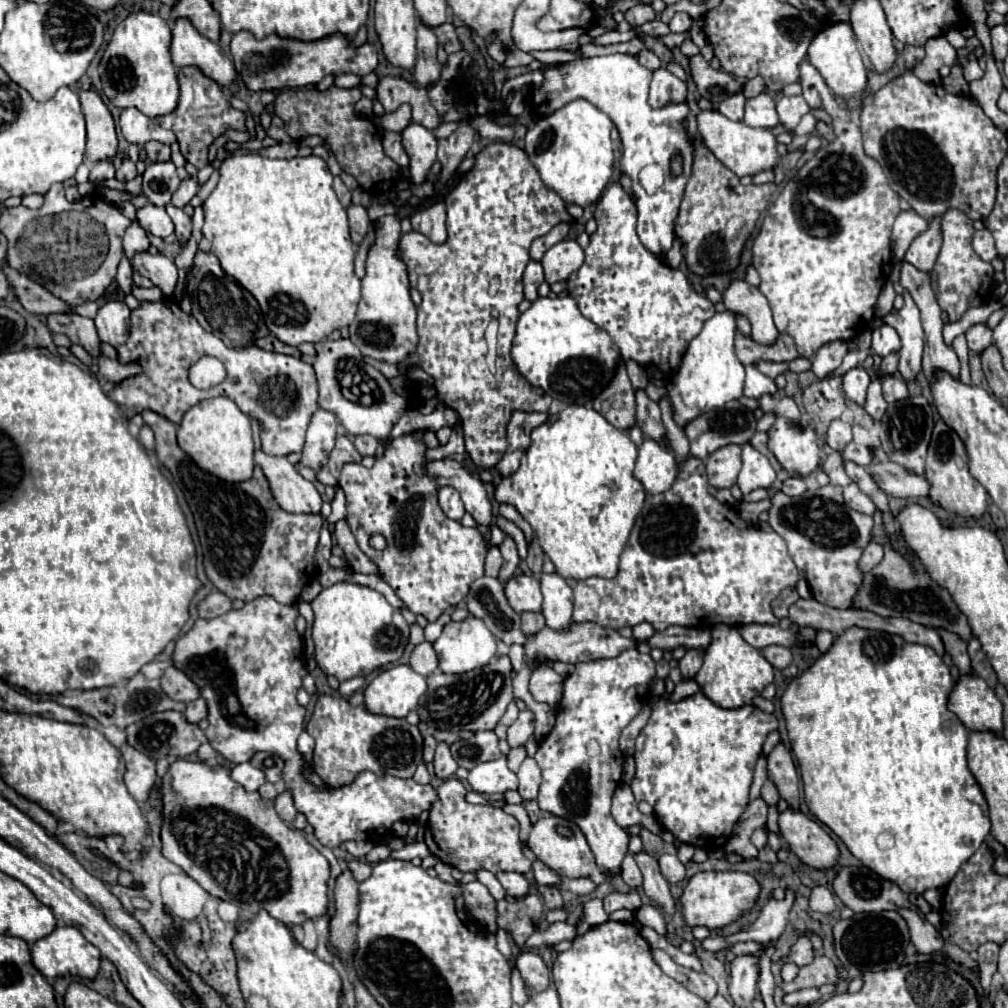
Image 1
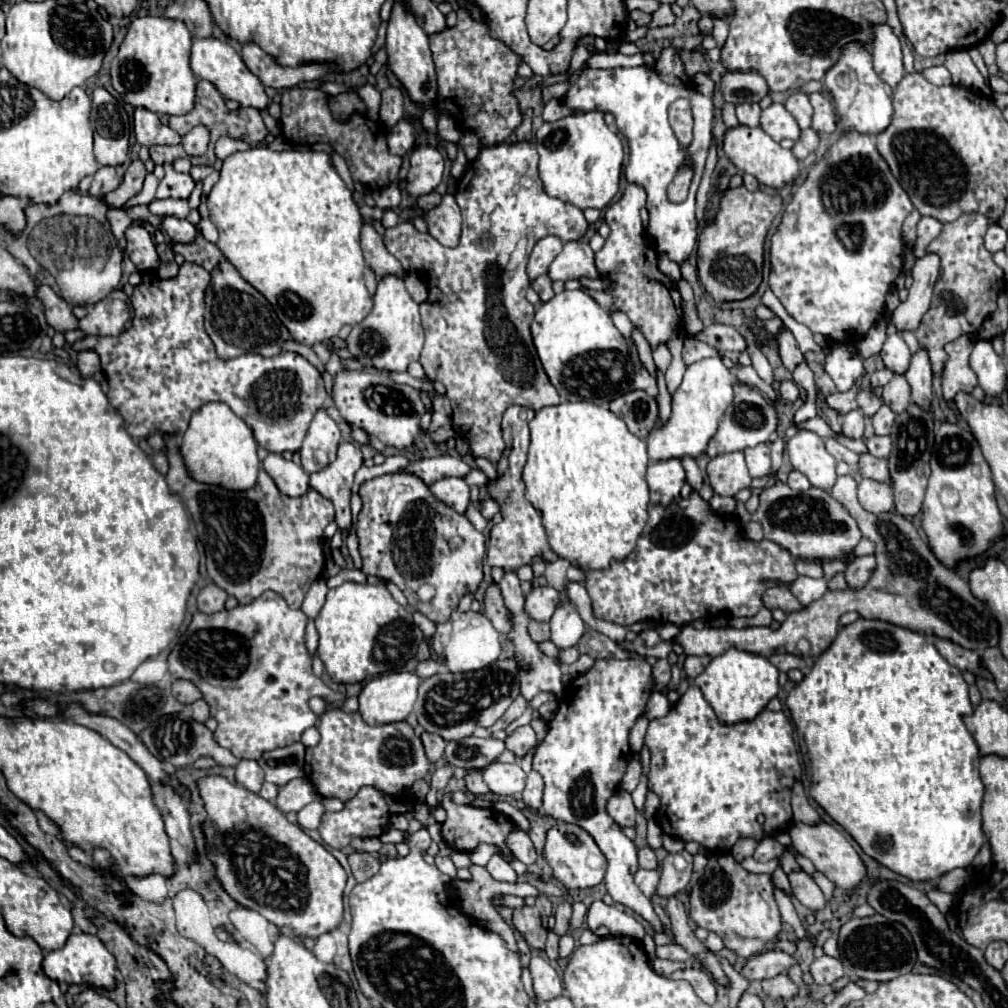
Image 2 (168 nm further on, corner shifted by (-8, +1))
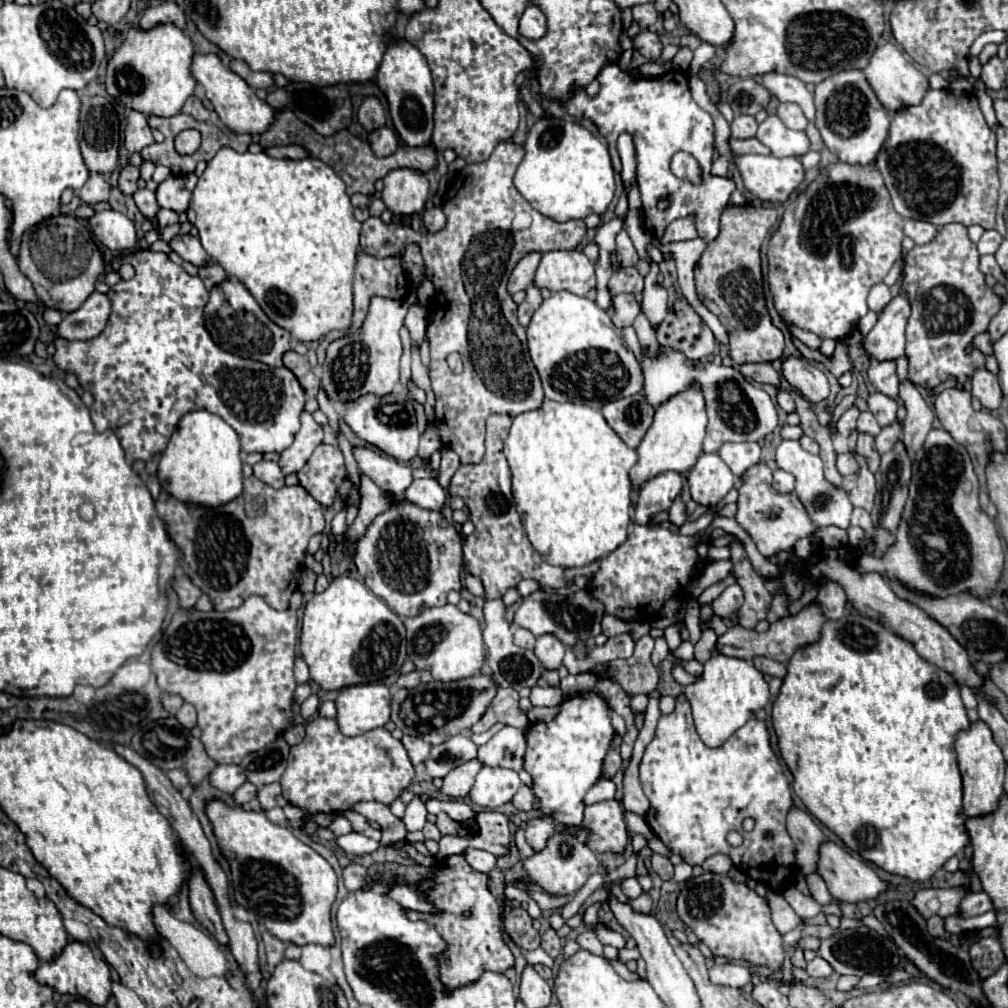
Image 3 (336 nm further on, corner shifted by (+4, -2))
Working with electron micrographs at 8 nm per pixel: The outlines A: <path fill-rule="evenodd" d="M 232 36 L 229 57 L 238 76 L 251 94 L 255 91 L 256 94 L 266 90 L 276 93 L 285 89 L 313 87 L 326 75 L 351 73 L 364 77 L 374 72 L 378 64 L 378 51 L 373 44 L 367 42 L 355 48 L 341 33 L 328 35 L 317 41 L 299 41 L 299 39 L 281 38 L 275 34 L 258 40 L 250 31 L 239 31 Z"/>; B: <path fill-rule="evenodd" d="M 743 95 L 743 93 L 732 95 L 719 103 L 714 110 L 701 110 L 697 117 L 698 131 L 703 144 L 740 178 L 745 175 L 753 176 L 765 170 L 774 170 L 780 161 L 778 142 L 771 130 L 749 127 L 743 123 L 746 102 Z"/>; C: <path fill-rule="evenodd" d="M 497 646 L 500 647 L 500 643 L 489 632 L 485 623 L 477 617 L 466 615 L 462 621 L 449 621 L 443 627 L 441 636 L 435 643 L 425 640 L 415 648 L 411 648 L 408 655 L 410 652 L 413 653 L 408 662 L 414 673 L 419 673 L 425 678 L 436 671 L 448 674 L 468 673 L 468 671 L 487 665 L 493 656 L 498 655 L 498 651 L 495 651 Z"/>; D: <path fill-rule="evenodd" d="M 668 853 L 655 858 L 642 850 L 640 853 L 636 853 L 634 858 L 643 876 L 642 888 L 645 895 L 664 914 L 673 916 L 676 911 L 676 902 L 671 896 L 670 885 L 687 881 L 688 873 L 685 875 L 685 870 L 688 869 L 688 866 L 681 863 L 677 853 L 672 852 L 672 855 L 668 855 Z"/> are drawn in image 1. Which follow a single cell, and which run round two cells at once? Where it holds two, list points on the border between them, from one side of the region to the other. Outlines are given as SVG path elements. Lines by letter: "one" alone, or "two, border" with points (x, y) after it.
A: one
B: two, border (714, 109), (732, 120), (740, 120), (742, 122)
C: two, border (432, 643), (432, 648), (437, 658), (438, 670)
D: two, border (658, 858), (657, 864), (660, 874), (670, 884)

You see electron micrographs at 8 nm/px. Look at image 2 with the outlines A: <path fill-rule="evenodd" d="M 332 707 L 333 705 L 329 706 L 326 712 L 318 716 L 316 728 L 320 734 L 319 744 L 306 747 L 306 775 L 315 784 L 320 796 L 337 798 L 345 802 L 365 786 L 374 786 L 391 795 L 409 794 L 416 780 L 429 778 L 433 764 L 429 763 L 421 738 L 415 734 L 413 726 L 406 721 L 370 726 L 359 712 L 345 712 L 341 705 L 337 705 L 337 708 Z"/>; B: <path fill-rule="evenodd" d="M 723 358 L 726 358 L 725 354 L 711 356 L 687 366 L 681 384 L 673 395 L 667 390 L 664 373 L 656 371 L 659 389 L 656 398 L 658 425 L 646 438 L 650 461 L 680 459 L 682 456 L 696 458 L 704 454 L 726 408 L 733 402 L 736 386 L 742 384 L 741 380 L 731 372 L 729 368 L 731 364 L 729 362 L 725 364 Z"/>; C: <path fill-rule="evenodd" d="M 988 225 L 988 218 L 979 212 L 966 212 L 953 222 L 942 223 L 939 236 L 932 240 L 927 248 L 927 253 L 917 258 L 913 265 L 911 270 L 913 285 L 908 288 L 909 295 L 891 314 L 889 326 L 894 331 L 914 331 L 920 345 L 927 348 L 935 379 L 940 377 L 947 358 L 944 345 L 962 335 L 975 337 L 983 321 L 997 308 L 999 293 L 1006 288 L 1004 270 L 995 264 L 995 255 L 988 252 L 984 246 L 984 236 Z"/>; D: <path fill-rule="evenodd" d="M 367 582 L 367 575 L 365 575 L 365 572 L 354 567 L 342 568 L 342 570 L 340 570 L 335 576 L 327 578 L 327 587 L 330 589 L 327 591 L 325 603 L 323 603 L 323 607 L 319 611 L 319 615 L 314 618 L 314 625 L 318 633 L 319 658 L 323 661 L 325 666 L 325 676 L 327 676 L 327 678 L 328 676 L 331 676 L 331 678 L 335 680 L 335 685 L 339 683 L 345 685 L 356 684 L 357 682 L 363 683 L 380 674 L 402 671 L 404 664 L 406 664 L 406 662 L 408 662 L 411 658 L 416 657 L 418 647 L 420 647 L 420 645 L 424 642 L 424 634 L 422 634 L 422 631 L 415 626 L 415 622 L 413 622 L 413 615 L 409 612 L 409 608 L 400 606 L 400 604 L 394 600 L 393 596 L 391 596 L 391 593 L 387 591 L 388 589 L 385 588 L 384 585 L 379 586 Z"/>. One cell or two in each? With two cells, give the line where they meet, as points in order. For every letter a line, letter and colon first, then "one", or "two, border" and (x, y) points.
A: one
B: two, border (672, 395), (671, 413), (667, 422), (657, 426)
C: two, border (927, 252), (933, 251), (939, 257), (940, 270), (933, 284), (928, 310), (915, 331)
D: two, border (366, 583), (347, 580), (330, 589)

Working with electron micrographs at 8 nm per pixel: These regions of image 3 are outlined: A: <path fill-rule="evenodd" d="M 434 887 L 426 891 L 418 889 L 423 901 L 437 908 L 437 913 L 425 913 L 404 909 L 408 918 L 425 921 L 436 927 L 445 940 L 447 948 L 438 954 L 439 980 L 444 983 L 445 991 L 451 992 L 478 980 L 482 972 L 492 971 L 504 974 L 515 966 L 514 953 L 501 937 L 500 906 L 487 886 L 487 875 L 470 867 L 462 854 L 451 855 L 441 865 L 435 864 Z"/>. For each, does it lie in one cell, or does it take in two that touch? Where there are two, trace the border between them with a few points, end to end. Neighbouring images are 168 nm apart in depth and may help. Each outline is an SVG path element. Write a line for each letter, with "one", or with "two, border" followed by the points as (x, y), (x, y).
A: one

